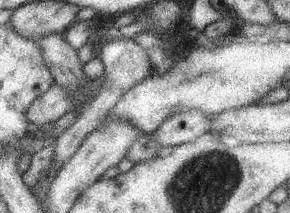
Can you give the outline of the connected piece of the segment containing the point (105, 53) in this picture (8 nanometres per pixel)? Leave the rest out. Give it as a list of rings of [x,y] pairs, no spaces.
[[[121,37],[118,39],[107,40],[102,48],[102,62],[105,64],[106,80],[103,82],[99,94],[91,104],[86,104],[81,112],[77,122],[64,131],[63,134],[55,141],[57,146],[57,160],[55,160],[56,173],[60,171],[68,161],[70,161],[77,151],[85,144],[87,137],[111,114],[115,108],[125,98],[125,94],[140,82],[149,79],[155,73],[155,64],[151,61],[151,56],[147,49],[137,42],[136,38]]]

